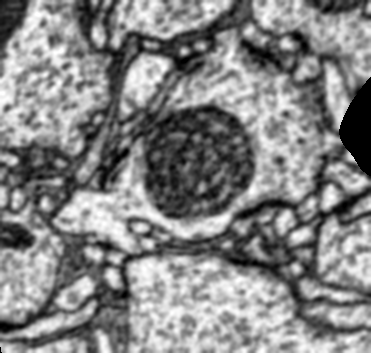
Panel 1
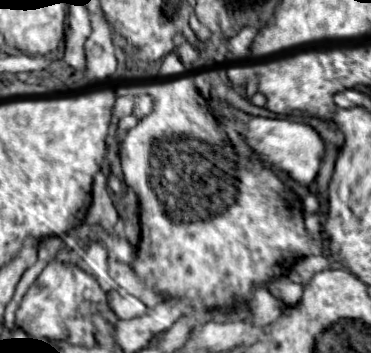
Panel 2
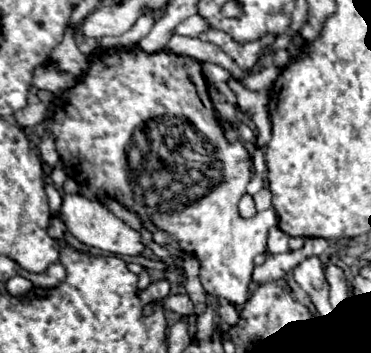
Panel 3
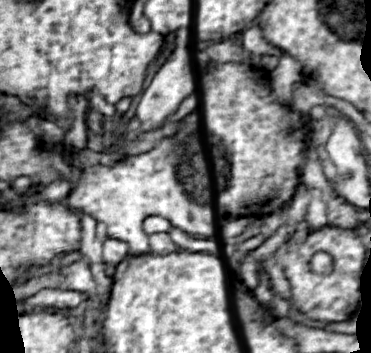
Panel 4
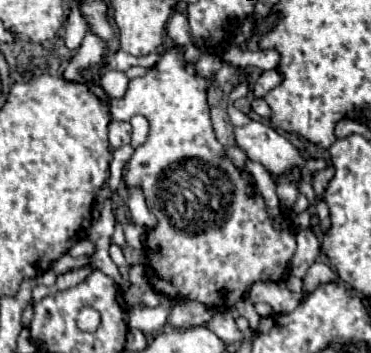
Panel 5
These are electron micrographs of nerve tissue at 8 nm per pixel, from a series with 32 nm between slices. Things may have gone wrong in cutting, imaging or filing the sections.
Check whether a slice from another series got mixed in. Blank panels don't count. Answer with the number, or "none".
none

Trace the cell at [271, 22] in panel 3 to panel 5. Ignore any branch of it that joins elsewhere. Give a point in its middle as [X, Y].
[54, 330]

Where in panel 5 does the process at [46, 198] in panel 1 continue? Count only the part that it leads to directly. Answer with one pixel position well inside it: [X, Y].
[178, 29]

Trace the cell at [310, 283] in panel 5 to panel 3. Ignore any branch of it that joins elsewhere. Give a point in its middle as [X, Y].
[33, 113]

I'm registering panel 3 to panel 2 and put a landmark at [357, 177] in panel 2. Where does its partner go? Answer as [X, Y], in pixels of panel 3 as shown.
[26, 212]

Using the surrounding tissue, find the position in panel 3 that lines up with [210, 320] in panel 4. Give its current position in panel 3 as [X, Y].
[330, 135]

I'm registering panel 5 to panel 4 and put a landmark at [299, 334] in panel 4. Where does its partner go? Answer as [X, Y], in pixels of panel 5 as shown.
[20, 294]

